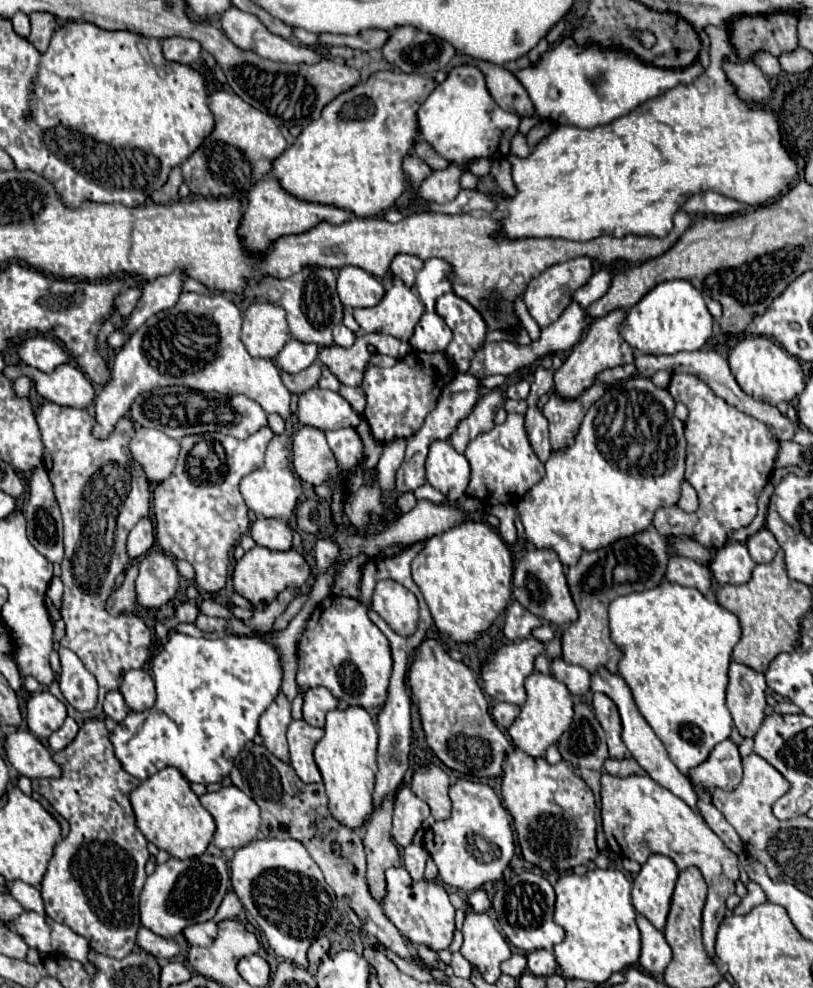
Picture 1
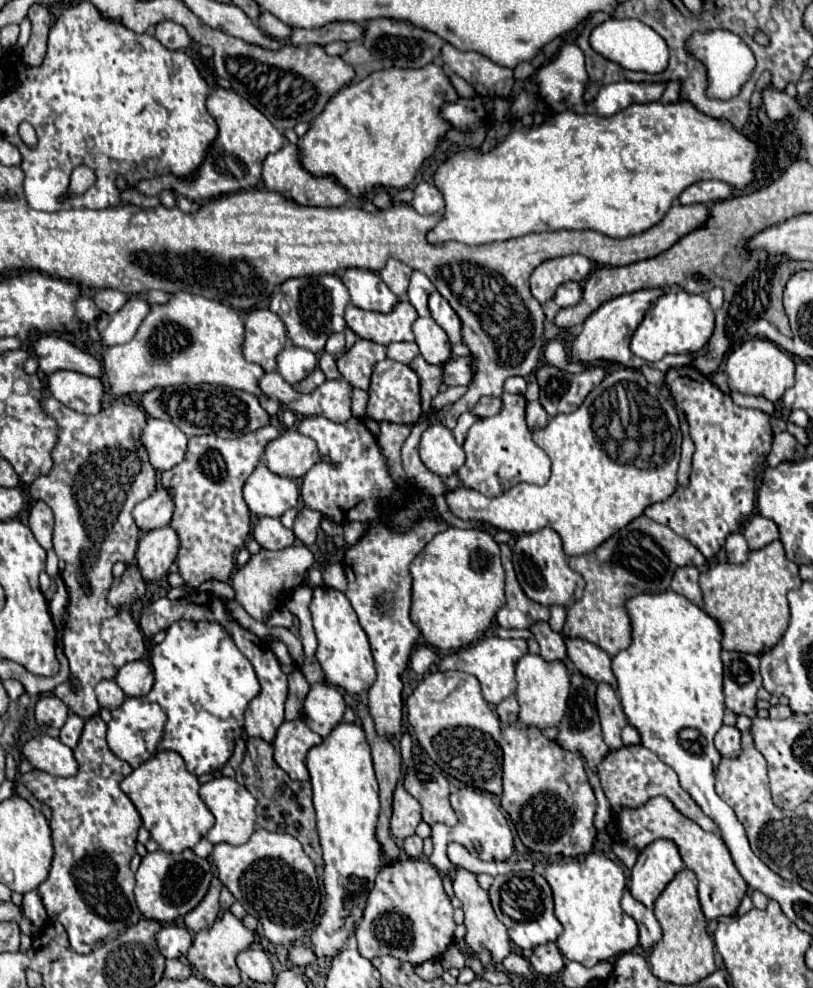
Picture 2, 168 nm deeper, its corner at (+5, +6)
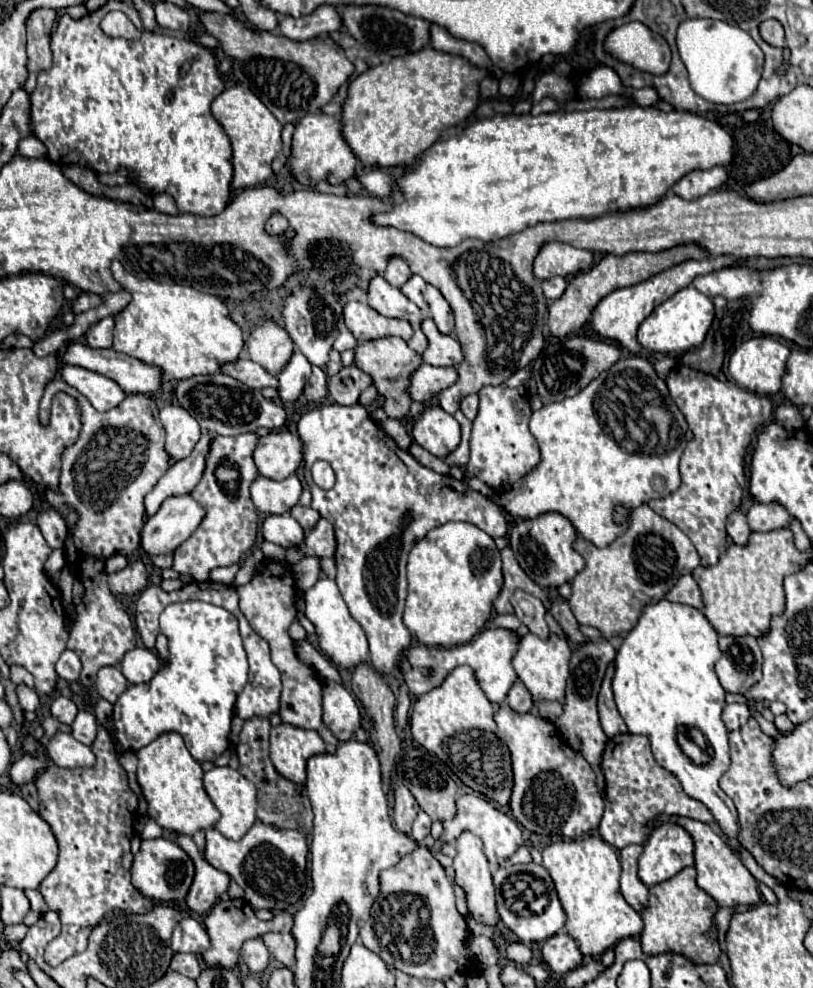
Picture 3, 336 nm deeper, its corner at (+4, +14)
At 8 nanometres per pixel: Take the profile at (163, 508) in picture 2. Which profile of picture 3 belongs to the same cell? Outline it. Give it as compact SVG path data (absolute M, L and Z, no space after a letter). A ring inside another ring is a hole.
M204 432L198 440L196 448L188 458L182 458L170 466L170 470L158 480L154 490L146 496L146 512L148 516L156 514L160 504L174 494L188 494L202 478L206 468L206 456L212 444L212 434Z

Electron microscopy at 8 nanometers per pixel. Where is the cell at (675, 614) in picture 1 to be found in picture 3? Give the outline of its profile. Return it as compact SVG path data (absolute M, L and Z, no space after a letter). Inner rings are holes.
M660 600L646 606L638 624L626 634L616 654L616 676L612 688L618 712L624 718L628 732L648 736L656 762L680 780L690 798L700 800L712 810L718 828L724 832L722 836L732 848L740 848L734 802L730 802L718 786L720 776L730 766L728 730L722 722L726 692L714 672L714 664L720 656L718 634L700 610ZM678 726L694 726L704 734L712 752L708 764L694 766L682 754L676 742Z

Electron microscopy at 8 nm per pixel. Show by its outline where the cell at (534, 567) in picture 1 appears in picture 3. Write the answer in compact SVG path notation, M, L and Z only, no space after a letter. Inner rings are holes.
M546 512L536 518L520 520L510 532L510 548L514 550L518 564L542 588L562 586L584 568L584 558L574 550L574 540L576 528L558 512Z

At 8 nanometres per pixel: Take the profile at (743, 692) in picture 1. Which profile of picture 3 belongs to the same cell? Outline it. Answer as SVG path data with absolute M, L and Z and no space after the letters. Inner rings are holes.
M720 636L722 658L716 662L716 674L726 692L744 694L762 678L762 652L754 636Z

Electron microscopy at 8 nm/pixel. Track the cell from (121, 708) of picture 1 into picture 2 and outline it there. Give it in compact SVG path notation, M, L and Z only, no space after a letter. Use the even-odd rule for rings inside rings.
M103 680L103 682L99 682L97 688L95 688L95 692L97 692L99 704L101 704L103 708L109 708L109 710L121 706L123 700L125 700L125 694L123 694L123 690L117 686L115 680Z

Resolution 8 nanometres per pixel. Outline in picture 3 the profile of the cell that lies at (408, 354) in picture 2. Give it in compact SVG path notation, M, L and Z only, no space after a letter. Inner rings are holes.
M416 328L416 330L414 330L414 336L410 338L408 344L410 344L412 350L416 350L418 354L422 354L422 352L426 350L426 346L428 346L428 338L424 336L424 332L422 332L420 328Z

